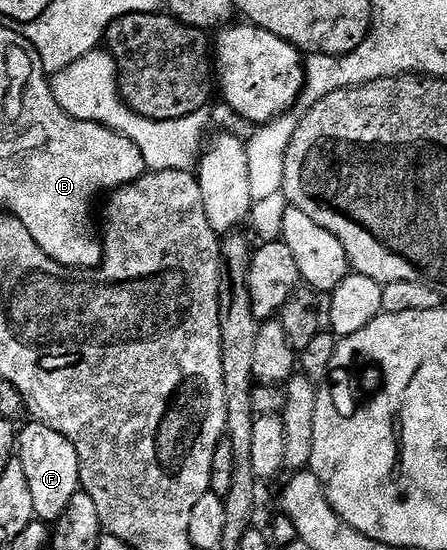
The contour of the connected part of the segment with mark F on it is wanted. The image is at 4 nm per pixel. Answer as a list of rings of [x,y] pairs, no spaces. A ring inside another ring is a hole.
[[[28,422],[28,427],[18,432],[17,457],[25,465],[25,478],[33,496],[33,509],[36,520],[48,525],[65,513],[73,493],[81,490],[79,482],[79,458],[77,449],[57,429],[49,429],[44,423]]]

